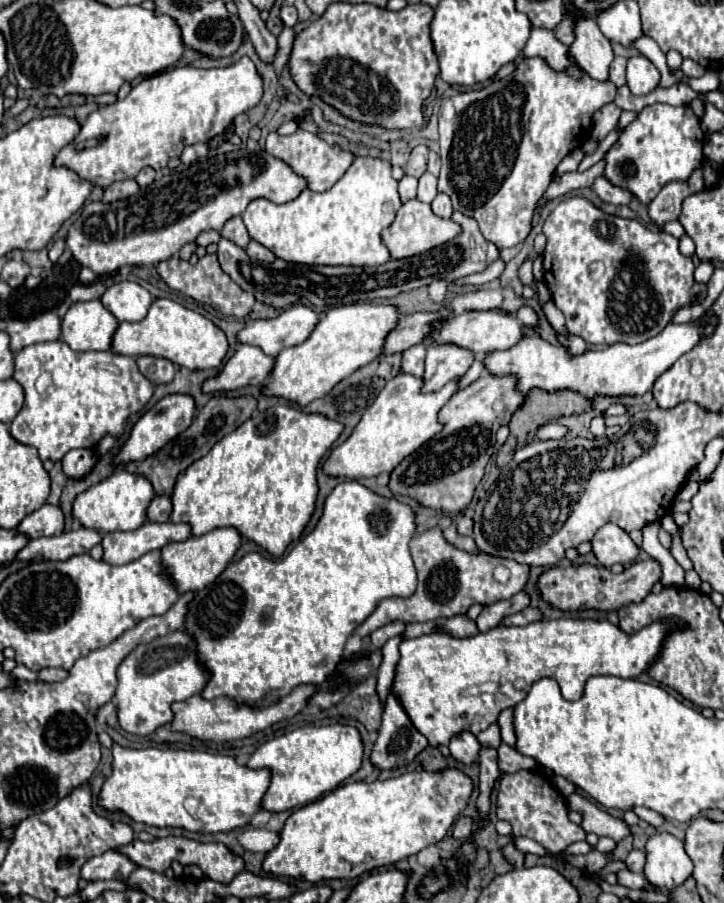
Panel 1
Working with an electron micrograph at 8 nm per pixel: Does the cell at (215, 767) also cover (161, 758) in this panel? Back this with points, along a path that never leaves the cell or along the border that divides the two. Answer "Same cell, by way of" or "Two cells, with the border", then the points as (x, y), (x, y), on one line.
Same cell, by way of (179, 757)

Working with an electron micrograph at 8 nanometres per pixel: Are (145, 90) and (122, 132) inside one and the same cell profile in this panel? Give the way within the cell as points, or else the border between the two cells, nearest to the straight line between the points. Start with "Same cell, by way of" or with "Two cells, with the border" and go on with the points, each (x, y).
Same cell, by way of (143, 118)

